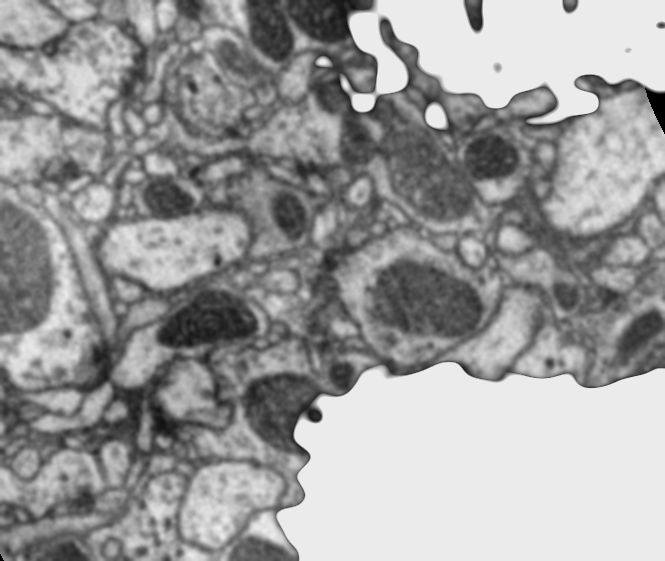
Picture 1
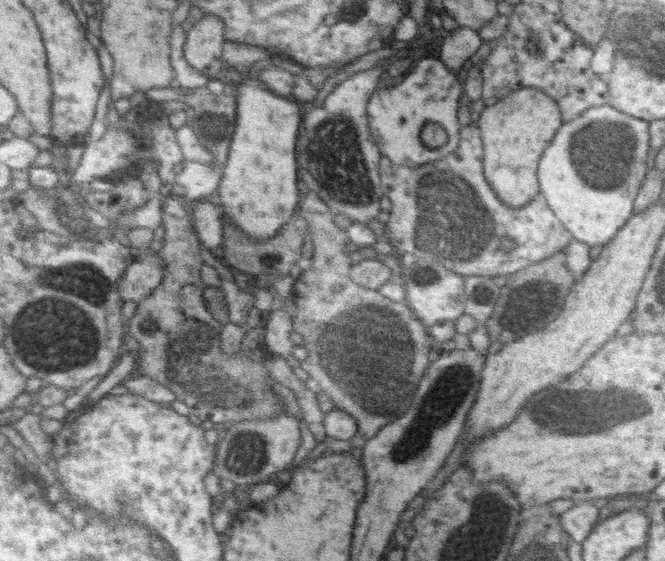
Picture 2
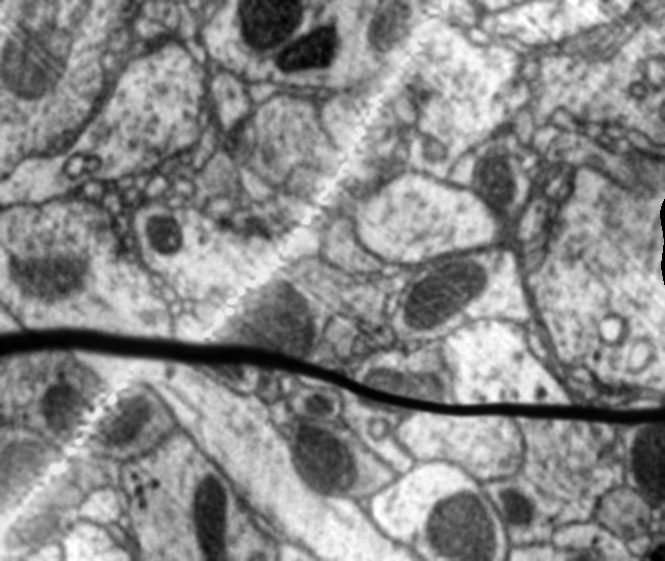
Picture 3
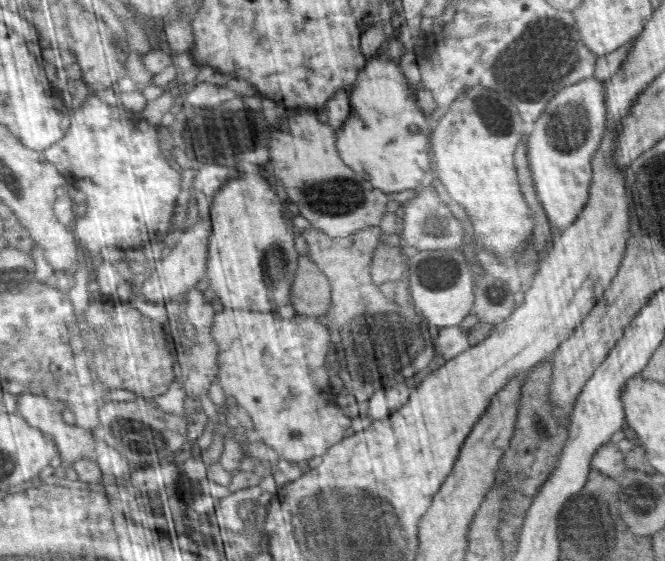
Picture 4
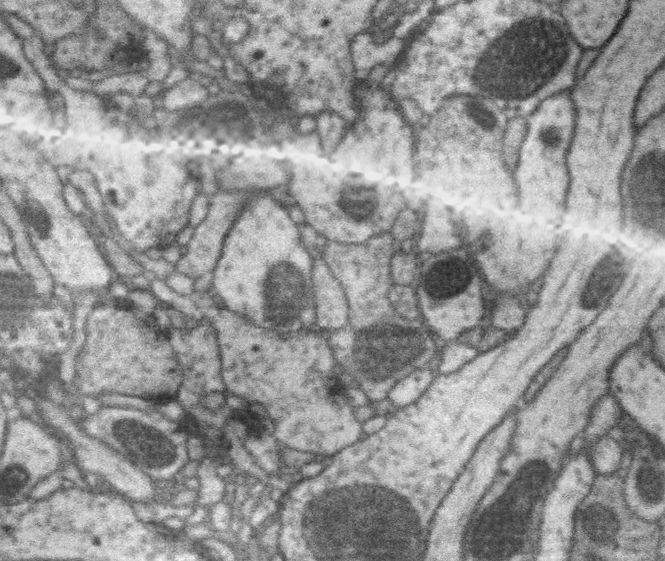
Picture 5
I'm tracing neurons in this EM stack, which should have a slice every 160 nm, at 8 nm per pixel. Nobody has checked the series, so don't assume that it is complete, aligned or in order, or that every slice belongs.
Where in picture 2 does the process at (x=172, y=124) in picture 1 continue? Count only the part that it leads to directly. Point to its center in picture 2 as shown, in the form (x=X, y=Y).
(x=180, y=346)

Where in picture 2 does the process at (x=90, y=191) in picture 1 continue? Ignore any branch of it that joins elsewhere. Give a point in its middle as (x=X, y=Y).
(x=204, y=44)

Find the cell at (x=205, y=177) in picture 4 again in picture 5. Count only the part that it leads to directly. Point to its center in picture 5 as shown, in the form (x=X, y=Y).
(x=263, y=173)

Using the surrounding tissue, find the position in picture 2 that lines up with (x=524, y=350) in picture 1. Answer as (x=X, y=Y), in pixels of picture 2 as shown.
(x=444, y=452)

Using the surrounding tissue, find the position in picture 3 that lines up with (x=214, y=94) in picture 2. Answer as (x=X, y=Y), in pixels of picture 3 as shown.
(x=521, y=166)

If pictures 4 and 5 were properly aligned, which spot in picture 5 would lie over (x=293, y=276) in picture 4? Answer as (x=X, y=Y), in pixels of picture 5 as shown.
(x=303, y=279)

